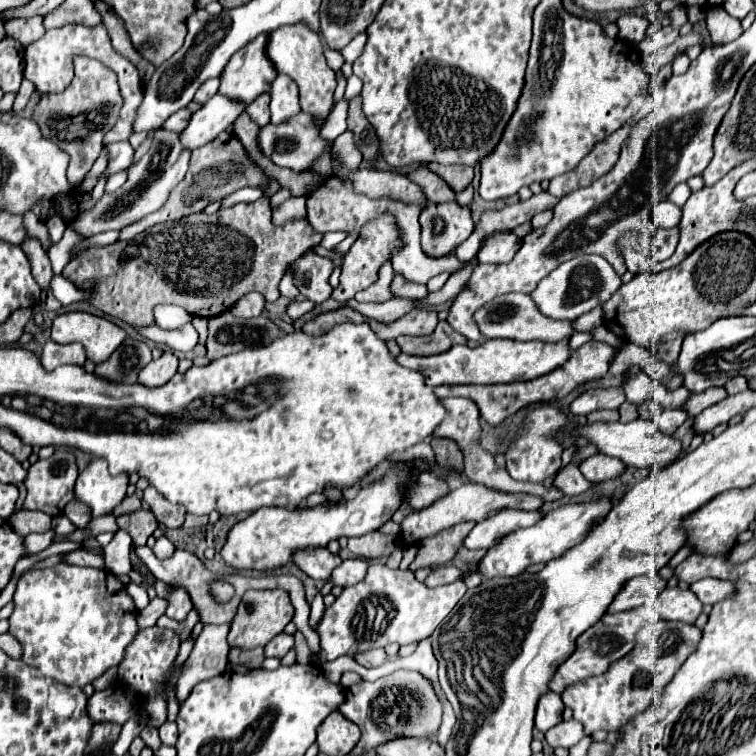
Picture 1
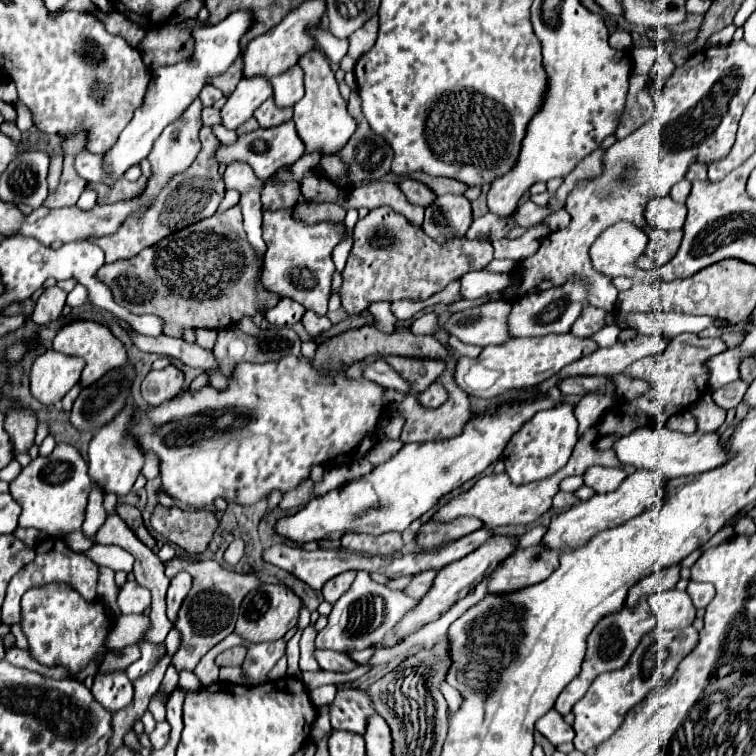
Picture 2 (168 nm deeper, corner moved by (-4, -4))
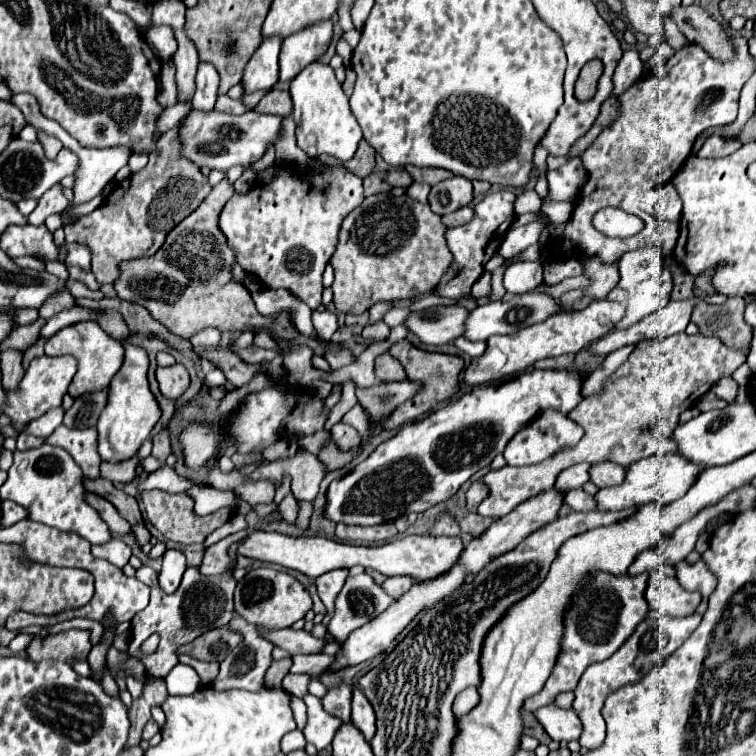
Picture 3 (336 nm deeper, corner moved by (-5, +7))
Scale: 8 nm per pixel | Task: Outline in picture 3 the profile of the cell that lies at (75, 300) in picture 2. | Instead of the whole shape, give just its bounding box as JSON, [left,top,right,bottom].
[67,280,105,300]

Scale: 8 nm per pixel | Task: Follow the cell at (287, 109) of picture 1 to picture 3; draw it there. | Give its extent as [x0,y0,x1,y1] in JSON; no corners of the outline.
[279,20,333,82]

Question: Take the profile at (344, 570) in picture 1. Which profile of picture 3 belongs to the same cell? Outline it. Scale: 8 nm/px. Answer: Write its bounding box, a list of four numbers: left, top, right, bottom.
[317,570,349,627]

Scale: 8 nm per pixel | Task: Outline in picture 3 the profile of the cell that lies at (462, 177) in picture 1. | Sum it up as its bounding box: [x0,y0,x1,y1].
[405,166,455,184]

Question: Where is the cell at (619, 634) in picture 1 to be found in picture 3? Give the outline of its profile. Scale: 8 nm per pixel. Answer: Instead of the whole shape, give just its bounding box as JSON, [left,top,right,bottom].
[525,574,649,712]

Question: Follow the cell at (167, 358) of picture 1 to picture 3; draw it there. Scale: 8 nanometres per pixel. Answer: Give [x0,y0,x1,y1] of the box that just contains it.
[155,364,189,400]

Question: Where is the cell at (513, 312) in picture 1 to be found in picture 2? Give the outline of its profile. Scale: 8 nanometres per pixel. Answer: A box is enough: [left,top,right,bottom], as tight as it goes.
[442,301,510,345]

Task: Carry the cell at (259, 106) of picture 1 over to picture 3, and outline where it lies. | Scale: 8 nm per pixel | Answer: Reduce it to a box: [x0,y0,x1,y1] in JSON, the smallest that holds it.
[255,90,293,116]

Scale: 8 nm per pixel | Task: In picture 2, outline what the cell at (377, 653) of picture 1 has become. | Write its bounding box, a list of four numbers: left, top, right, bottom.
[314,649,356,671]

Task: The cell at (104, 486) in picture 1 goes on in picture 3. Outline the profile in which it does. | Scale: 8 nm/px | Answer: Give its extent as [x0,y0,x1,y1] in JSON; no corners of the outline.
[97,344,161,462]

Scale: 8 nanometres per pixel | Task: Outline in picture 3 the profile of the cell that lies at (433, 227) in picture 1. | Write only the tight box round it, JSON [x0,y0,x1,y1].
[429,176,473,216]

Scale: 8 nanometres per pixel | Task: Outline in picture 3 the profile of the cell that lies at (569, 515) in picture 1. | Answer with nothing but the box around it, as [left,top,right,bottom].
[595,454,703,510]

